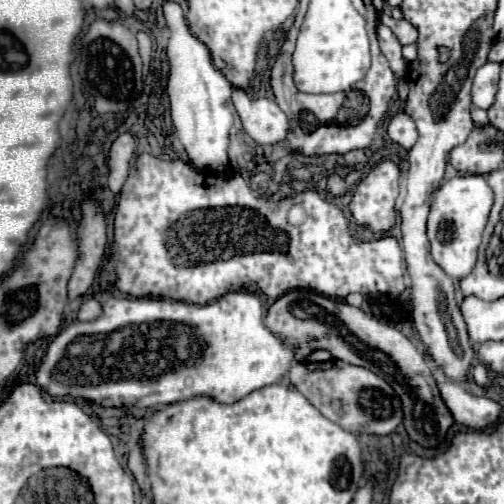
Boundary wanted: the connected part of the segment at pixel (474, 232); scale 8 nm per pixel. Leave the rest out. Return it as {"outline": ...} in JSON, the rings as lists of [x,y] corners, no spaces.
{"outline":[[[456,175],[436,189],[428,215],[428,241],[432,259],[444,269],[446,275],[462,279],[468,271],[472,271],[492,201],[492,189],[482,175]]]}

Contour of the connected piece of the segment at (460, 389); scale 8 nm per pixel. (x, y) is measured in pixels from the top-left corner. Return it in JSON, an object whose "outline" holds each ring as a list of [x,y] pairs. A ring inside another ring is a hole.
{"outline":[[[438,377],[438,383],[442,399],[452,411],[456,423],[468,429],[484,429],[500,417],[502,405],[498,401],[484,395],[472,395],[462,383],[446,377]]]}

